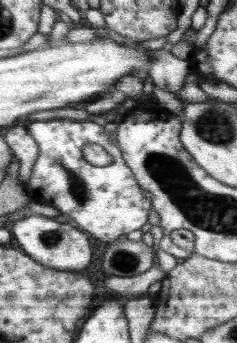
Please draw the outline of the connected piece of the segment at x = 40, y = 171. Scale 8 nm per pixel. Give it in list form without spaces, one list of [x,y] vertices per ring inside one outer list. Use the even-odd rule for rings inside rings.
[[[68,119],[34,121],[27,129],[39,148],[32,175],[24,184],[31,201],[65,212],[93,242],[111,243],[122,234],[140,230],[148,222],[150,202],[143,197],[141,186],[126,166],[120,149],[110,141],[110,127]],[[87,142],[100,144],[112,155],[113,162],[104,167],[88,163],[82,156],[83,145]]]

